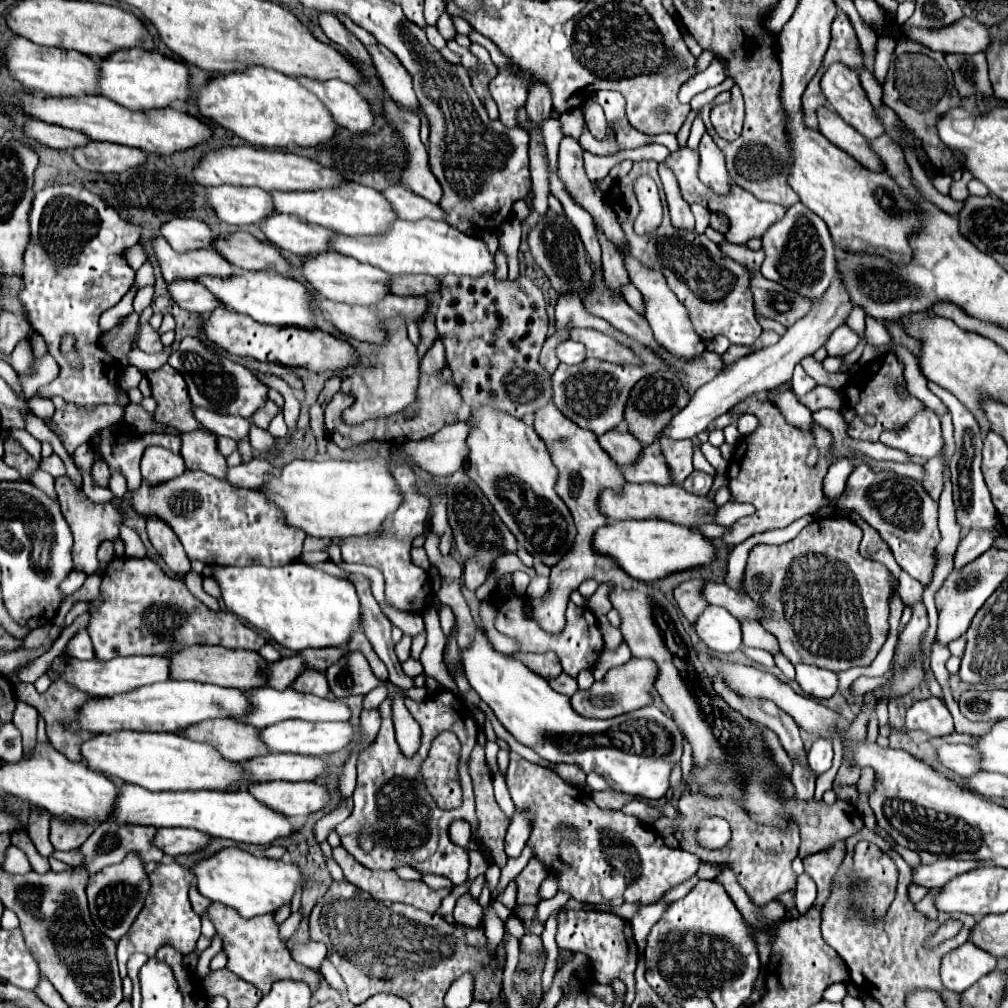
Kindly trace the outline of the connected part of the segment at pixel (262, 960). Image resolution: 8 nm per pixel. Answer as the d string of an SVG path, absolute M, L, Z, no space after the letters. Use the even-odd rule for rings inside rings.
M212 903L206 909L204 915L212 921L218 935L222 937L222 951L228 957L228 965L226 965L228 971L232 971L240 979L256 985L264 995L270 991L272 983L276 983L280 979L304 981L304 983L310 985L311 991L314 991L314 987L318 983L318 975L312 973L308 967L296 963L290 957L290 951L280 941L278 925L274 923L274 915L262 915L262 917L244 919L232 907L226 907L226 905L220 905L220 903Z

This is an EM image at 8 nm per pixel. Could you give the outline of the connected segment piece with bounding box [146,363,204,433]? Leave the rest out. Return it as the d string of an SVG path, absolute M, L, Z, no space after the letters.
M166 363L154 373L146 373L146 377L152 387L152 397L158 401L158 409L154 413L154 419L158 423L172 425L182 433L204 429L192 413L184 377L176 369Z

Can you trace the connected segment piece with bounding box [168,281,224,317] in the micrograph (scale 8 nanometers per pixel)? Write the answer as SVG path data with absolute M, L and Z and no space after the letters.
M176 281L176 283L168 285L168 293L182 309L200 313L204 317L208 313L212 313L212 309L224 307L224 303L216 301L216 297L212 297L212 293L208 293L208 289L204 289L204 285L200 285L200 283Z

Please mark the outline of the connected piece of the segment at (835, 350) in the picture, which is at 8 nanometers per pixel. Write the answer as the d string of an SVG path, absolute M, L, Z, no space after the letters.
M840 325L840 327L830 335L830 339L826 341L826 349L828 349L828 355L842 357L842 355L850 353L858 343L860 343L858 333L854 333L848 325Z

